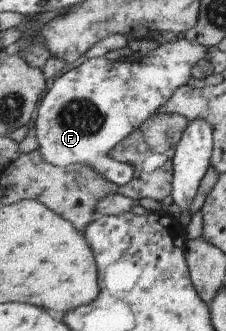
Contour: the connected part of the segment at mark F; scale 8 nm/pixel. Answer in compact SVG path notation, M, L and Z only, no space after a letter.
M180 36L173 44L160 44L159 48L147 57L136 55L123 62L111 62L103 56L89 58L63 73L53 81L44 96L39 98L36 106L37 114L33 128L41 158L58 167L85 165L117 186L127 184L134 175L134 170L129 165L115 161L109 156L109 152L143 120L153 118L156 108L163 104L178 86L185 84L187 76L190 76L190 68L196 66L201 59L207 60L204 59L204 56L207 58L206 48L194 40L186 41Z

